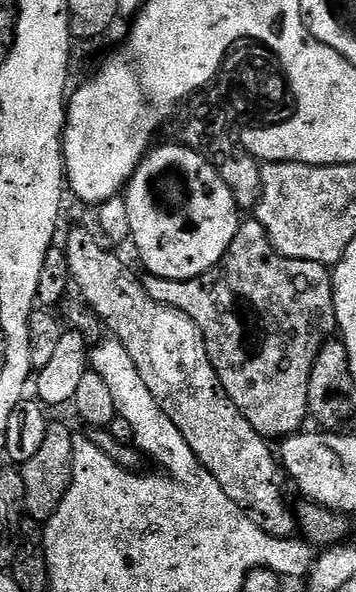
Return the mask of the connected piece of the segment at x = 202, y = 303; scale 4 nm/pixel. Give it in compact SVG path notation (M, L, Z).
M250 219L250 221L243 220L239 224L228 251L213 269L209 269L199 277L193 277L187 281L173 281L163 277L147 276L144 281L144 288L149 297L165 305L170 305L174 309L184 311L196 323L196 327L200 327L202 338L206 341L208 359L212 363L224 391L228 391L232 403L236 403L236 407L244 415L244 419L248 419L248 423L252 423L252 427L257 433L261 433L267 439L275 439L274 437L285 439L293 437L305 426L302 424L308 421L310 411L308 407L308 379L312 379L312 363L316 363L316 355L320 355L323 345L335 336L338 328L338 320L334 310L334 283L331 270L327 266L304 259L292 259L276 252L274 244L268 239L268 231L264 231L264 227L256 219Z

